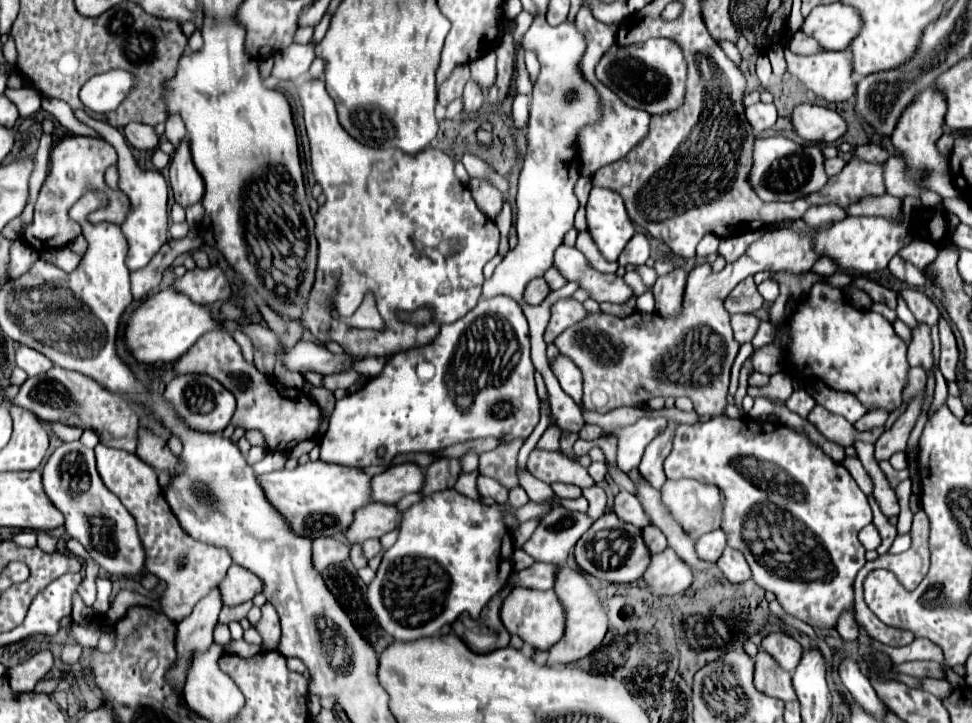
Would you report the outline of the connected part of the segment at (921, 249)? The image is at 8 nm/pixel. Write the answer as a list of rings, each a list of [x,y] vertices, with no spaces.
[[[914,240],[910,242],[906,248],[902,248],[898,252],[898,256],[910,264],[914,264],[916,268],[924,270],[926,264],[930,264],[930,260],[936,258],[936,250],[934,250],[934,244],[930,244],[930,240]]]

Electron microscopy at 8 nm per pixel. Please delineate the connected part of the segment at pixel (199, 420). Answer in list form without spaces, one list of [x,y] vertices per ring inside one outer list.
[[[180,374],[176,376],[164,390],[166,396],[174,402],[174,410],[190,428],[202,430],[202,432],[222,432],[234,414],[236,408],[236,398],[230,390],[226,390],[218,380],[212,376],[202,376],[202,374]]]

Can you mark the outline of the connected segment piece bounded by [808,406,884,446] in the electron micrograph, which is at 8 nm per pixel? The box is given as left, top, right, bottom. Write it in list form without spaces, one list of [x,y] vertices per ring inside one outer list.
[[[814,406],[812,412],[808,414],[808,420],[832,442],[840,446],[848,446],[854,440],[864,440],[864,442],[876,442],[878,436],[884,432],[884,428],[872,428],[866,432],[858,432],[850,422],[846,422],[842,416],[834,416],[828,410]]]

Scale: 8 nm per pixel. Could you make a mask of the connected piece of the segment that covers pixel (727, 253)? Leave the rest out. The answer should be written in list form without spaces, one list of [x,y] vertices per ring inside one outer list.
[[[754,230],[754,232],[746,232],[746,234],[740,234],[740,236],[730,236],[730,238],[722,238],[720,240],[720,248],[718,248],[718,254],[726,258],[726,262],[734,262],[738,260],[738,256],[742,256],[746,252],[746,248],[758,240],[760,236],[764,234],[764,230]]]

